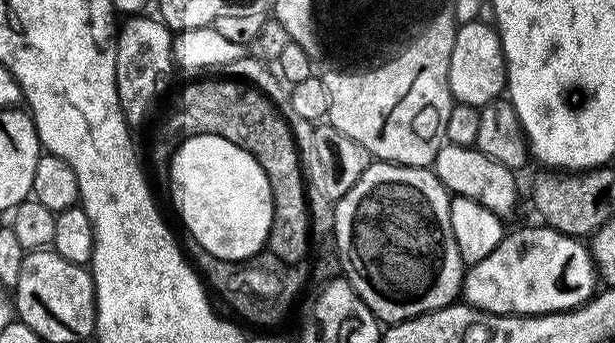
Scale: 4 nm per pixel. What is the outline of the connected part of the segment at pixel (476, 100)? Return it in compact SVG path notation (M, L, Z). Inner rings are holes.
M483 20L464 22L455 31L453 52L449 56L449 88L456 103L464 102L470 106L490 106L507 89L507 61L503 55L503 45L499 31L494 25L486 26Z

